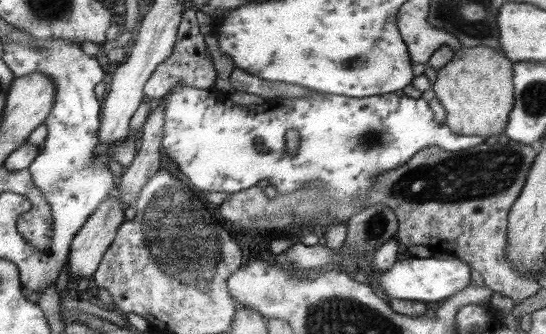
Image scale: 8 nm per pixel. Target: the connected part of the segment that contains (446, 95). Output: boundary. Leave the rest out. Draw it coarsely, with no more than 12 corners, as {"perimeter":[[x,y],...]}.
{"perimeter":[[462,45],[433,90],[459,135],[504,134],[513,62]]}

